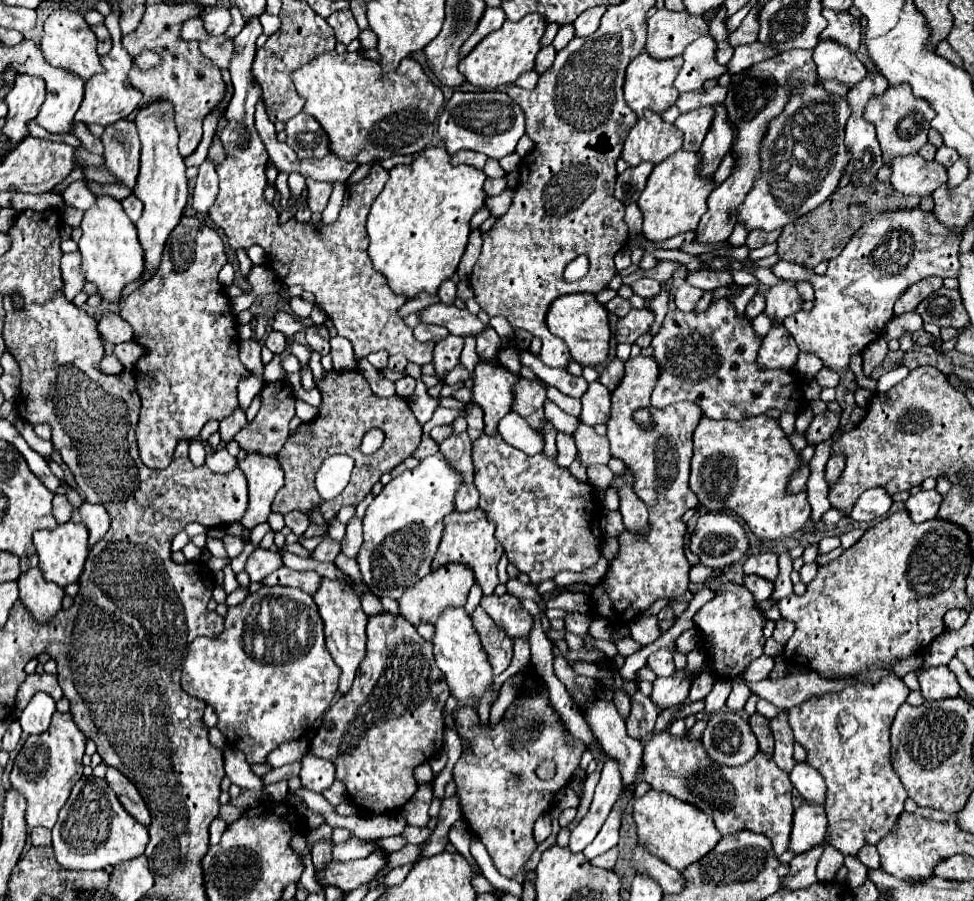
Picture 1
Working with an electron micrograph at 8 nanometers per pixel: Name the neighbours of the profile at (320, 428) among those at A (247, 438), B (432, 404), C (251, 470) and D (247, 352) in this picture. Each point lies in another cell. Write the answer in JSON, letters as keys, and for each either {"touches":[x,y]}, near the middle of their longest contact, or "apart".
{"A":{"touches":[283,445]},"B":{"touches":[413,413]},"C":{"touches":[279,463]},"D":"apart"}

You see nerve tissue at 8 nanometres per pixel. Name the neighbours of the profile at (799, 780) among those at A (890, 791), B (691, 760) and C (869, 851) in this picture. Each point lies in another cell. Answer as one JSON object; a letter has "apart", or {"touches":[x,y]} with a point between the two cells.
{"A":{"touches":[821,776]},"B":{"touches":[790,781]},"C":"apart"}

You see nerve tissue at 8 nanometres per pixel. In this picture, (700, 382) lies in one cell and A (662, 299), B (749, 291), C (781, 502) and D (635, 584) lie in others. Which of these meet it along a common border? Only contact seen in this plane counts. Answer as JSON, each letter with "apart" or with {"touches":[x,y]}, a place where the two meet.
{"A":{"touches":[659,326]},"B":{"touches":[734,308]},"C":{"touches":[733,420]},"D":{"touches":[674,402]}}

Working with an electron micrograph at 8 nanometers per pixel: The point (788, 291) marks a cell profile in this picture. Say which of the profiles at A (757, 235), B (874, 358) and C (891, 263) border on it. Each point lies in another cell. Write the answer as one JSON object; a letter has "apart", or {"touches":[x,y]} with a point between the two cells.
{"A":"apart","B":"apart","C":{"touches":[789,315]}}

